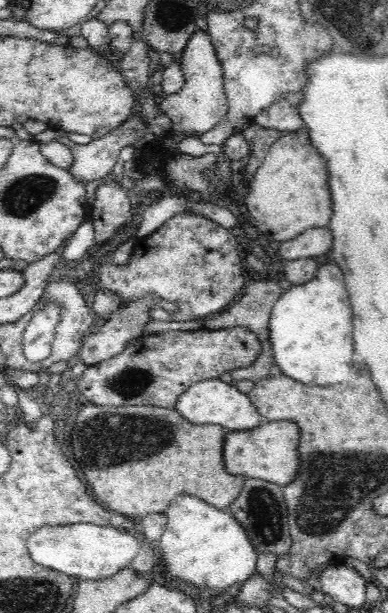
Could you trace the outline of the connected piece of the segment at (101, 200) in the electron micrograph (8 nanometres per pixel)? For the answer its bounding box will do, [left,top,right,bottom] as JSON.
[91,178,133,243]

